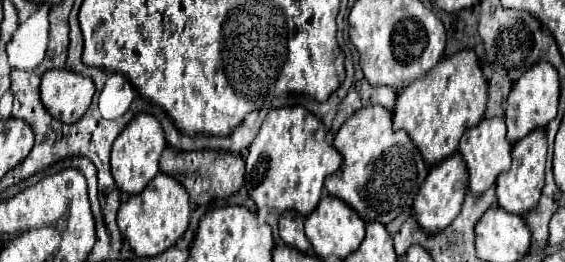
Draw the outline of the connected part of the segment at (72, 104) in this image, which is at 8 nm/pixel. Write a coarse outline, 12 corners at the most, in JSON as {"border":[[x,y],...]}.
{"border":[[70,70],[42,74],[44,108],[74,124],[94,82]]}

